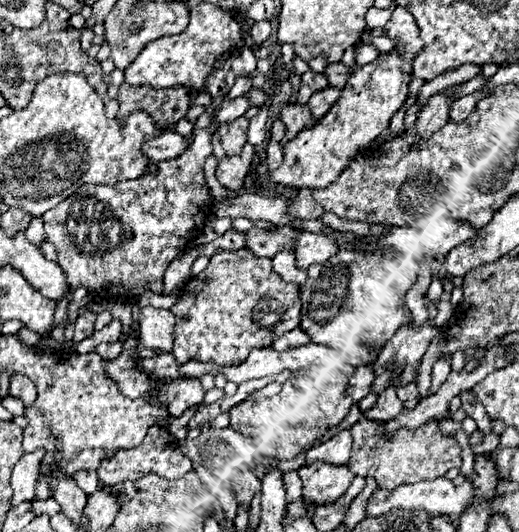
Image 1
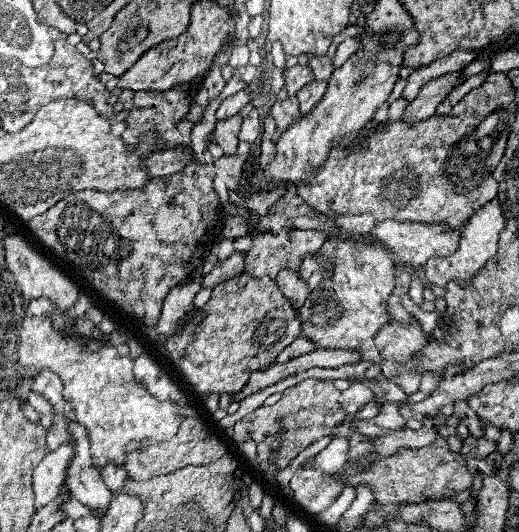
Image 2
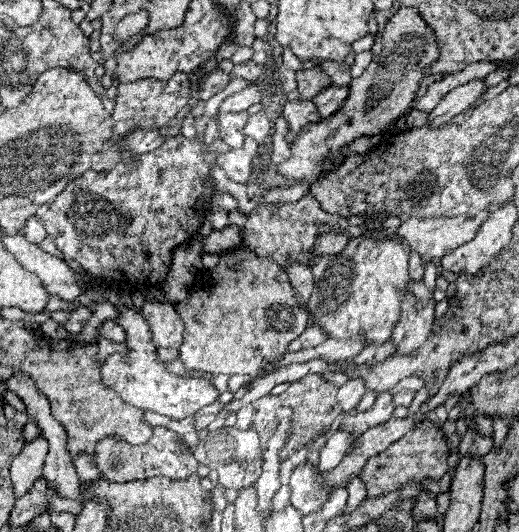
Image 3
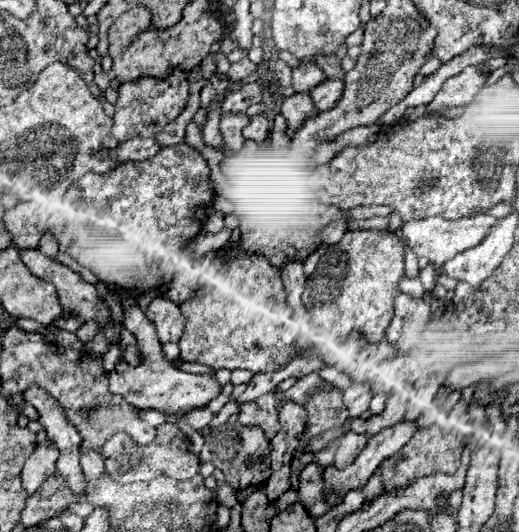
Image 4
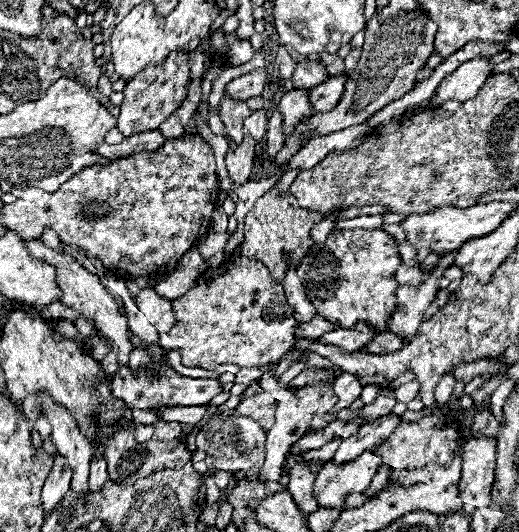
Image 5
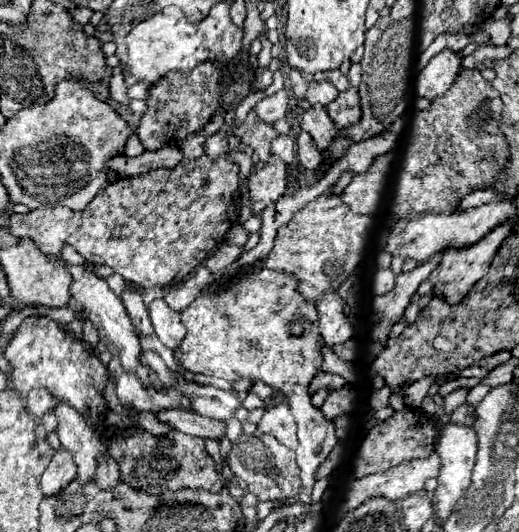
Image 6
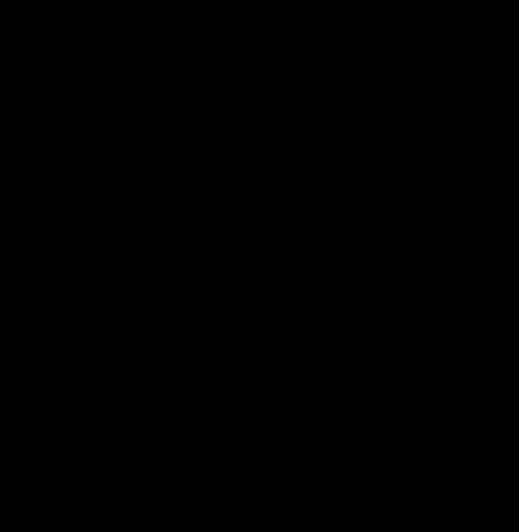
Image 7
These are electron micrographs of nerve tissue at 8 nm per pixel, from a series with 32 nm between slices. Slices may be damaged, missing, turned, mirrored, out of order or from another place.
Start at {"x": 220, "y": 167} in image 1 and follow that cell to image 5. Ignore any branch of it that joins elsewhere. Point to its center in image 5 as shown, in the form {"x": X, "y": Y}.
{"x": 239, "y": 167}

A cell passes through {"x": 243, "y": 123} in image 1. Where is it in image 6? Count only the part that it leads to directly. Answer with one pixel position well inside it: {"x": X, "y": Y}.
{"x": 256, "y": 134}

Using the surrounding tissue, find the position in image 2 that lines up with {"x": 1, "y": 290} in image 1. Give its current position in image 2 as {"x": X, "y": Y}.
{"x": 21, "y": 263}

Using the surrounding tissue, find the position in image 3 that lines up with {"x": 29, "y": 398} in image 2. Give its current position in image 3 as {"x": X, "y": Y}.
{"x": 2, "y": 393}

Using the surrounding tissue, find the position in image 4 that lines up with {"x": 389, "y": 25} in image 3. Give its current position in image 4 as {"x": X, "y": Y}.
{"x": 381, "y": 15}

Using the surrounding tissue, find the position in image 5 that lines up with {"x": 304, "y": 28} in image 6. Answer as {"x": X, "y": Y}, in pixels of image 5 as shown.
{"x": 297, "y": 7}

